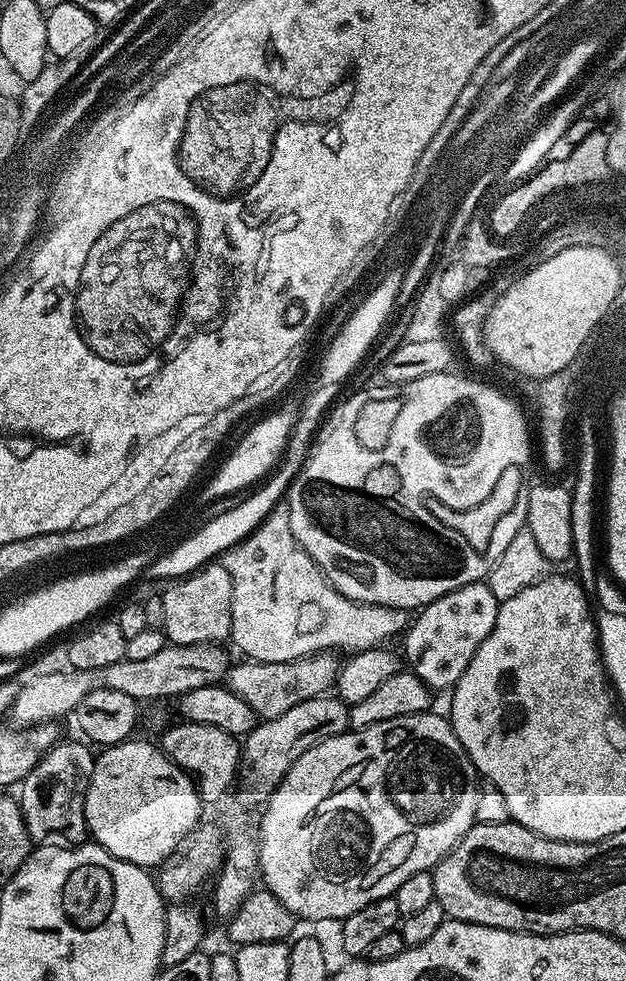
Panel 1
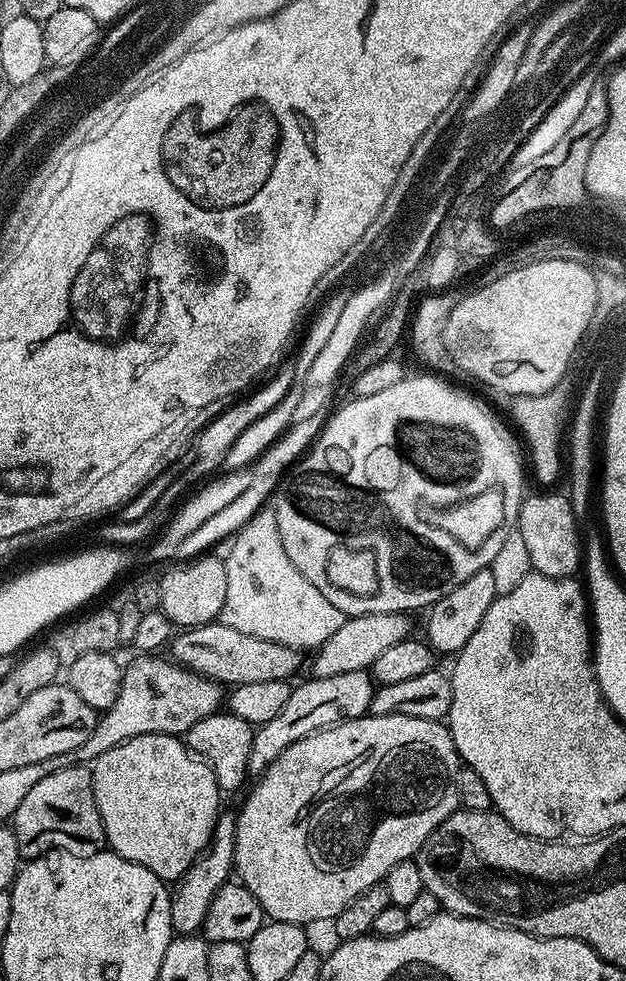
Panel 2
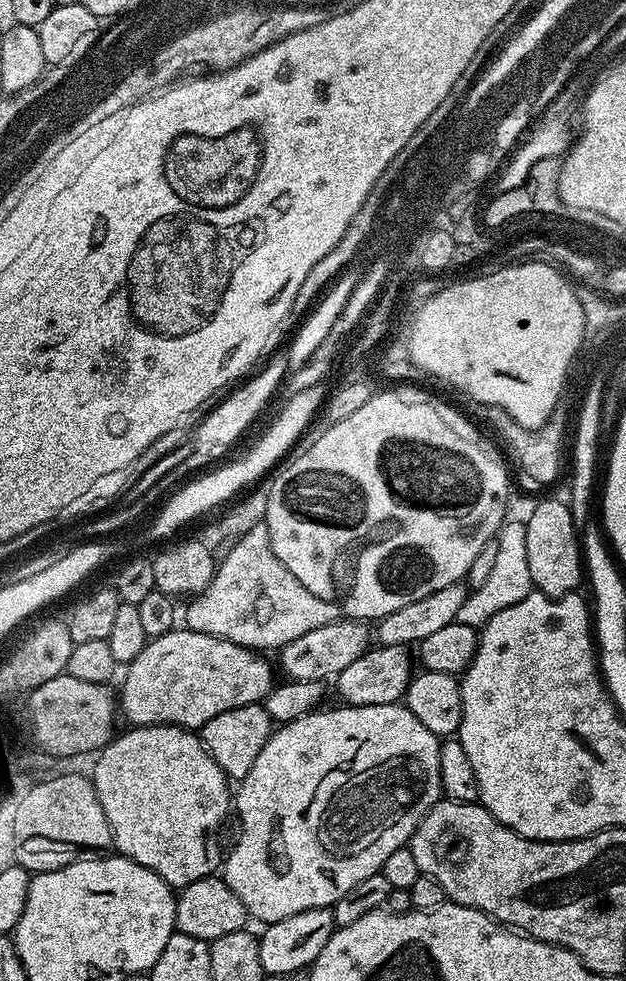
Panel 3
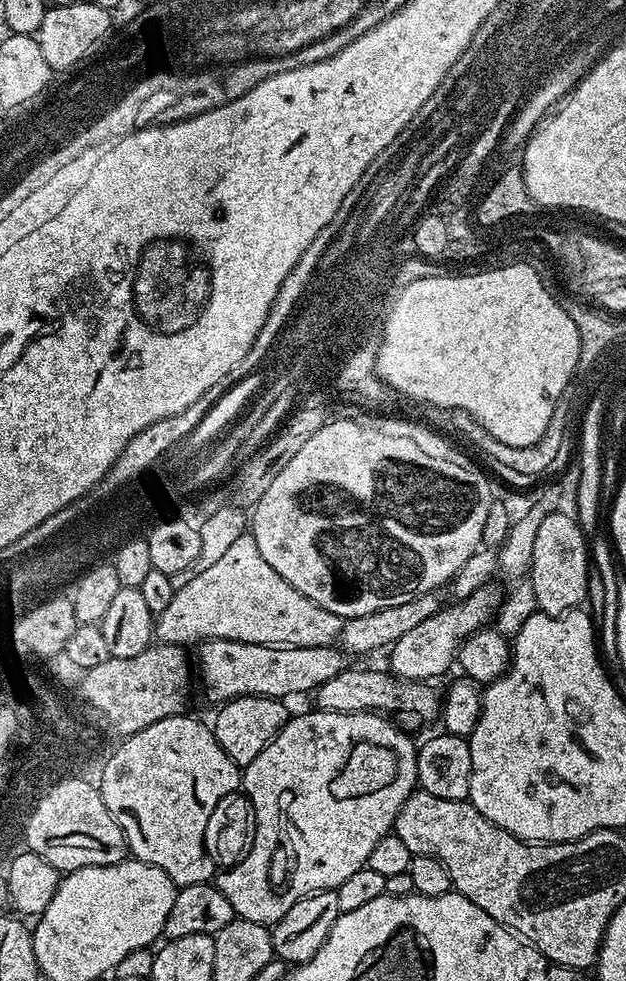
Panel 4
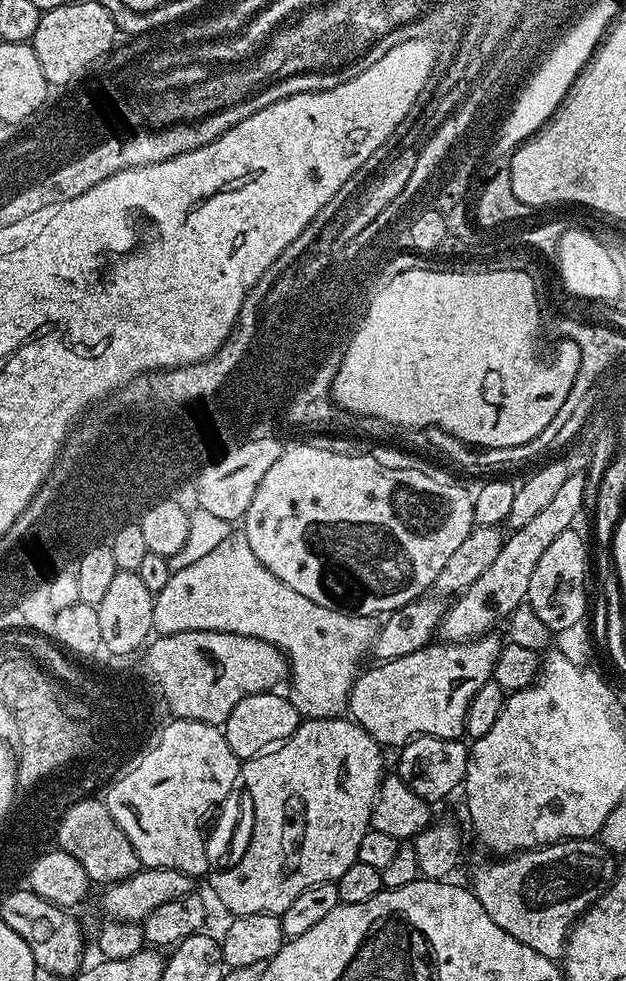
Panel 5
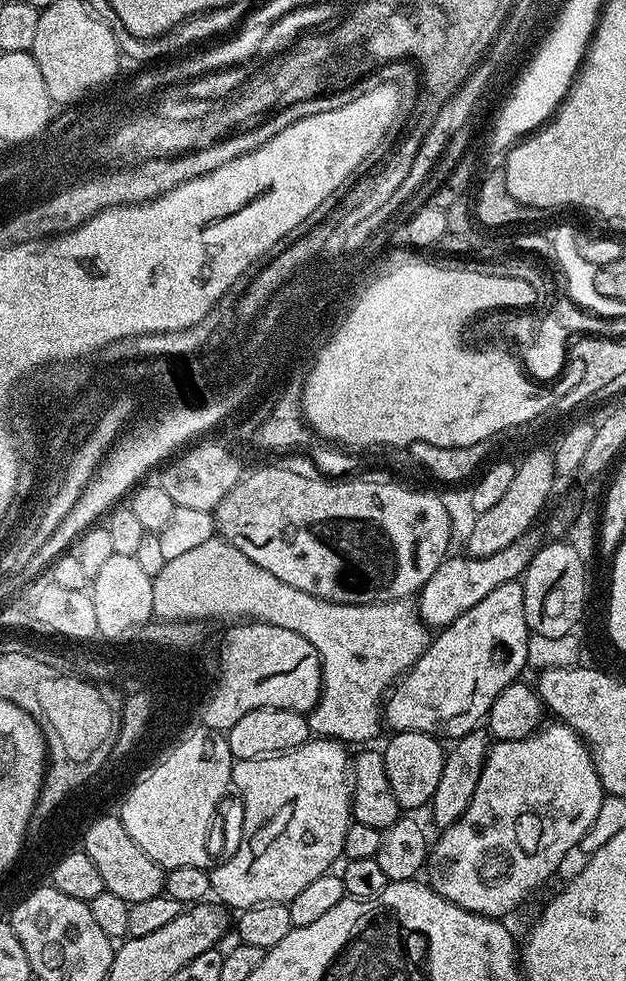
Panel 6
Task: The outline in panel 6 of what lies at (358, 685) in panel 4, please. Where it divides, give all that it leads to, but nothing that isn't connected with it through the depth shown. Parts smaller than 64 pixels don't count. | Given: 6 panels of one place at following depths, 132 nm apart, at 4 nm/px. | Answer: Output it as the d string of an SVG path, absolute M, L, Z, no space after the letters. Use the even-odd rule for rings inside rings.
M502 582L478 606L470 606L466 614L435 633L416 665L389 691L382 709L383 723L389 724L393 733L429 732L437 738L449 736L452 742L477 731L494 698L521 679L520 671L528 664L529 635L523 583Z

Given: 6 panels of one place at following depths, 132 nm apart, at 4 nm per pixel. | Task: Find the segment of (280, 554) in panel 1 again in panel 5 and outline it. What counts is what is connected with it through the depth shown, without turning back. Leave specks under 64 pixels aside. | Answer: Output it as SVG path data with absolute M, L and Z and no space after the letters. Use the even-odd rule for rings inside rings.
M229 534L226 542L214 546L214 550L199 562L186 566L186 570L171 573L166 586L155 593L152 626L161 636L179 632L229 632L270 642L288 657L291 702L301 717L309 720L335 720L347 713L352 683L365 663L364 655L367 652L369 655L375 645L378 633L377 621L371 616L351 616L330 610L326 606L318 606L318 602L310 602L310 598L298 594L298 590L290 590L286 582L270 574L267 566L254 558L254 550L250 550L250 542L246 542L242 534Z

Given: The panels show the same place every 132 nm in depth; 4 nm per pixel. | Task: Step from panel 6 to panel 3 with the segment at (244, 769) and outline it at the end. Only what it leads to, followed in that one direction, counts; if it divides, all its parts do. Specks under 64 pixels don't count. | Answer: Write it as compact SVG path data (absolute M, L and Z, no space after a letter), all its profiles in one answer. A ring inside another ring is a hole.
M403 703L383 704L382 706L339 706L340 708L328 708L307 712L294 722L279 725L273 731L272 736L262 746L262 754L250 766L250 774L246 774L244 780L239 781L234 792L234 812L240 815L240 837L232 849L227 849L222 860L222 879L234 894L246 906L249 917L253 921L261 920L261 925L267 926L278 922L282 918L290 918L290 914L302 914L302 910L314 910L315 908L331 908L358 882L370 878L370 874L379 872L382 862L394 854L394 850L405 847L411 841L414 830L422 822L422 818L441 799L440 771L438 770L438 758L440 757L441 737L434 735Z

